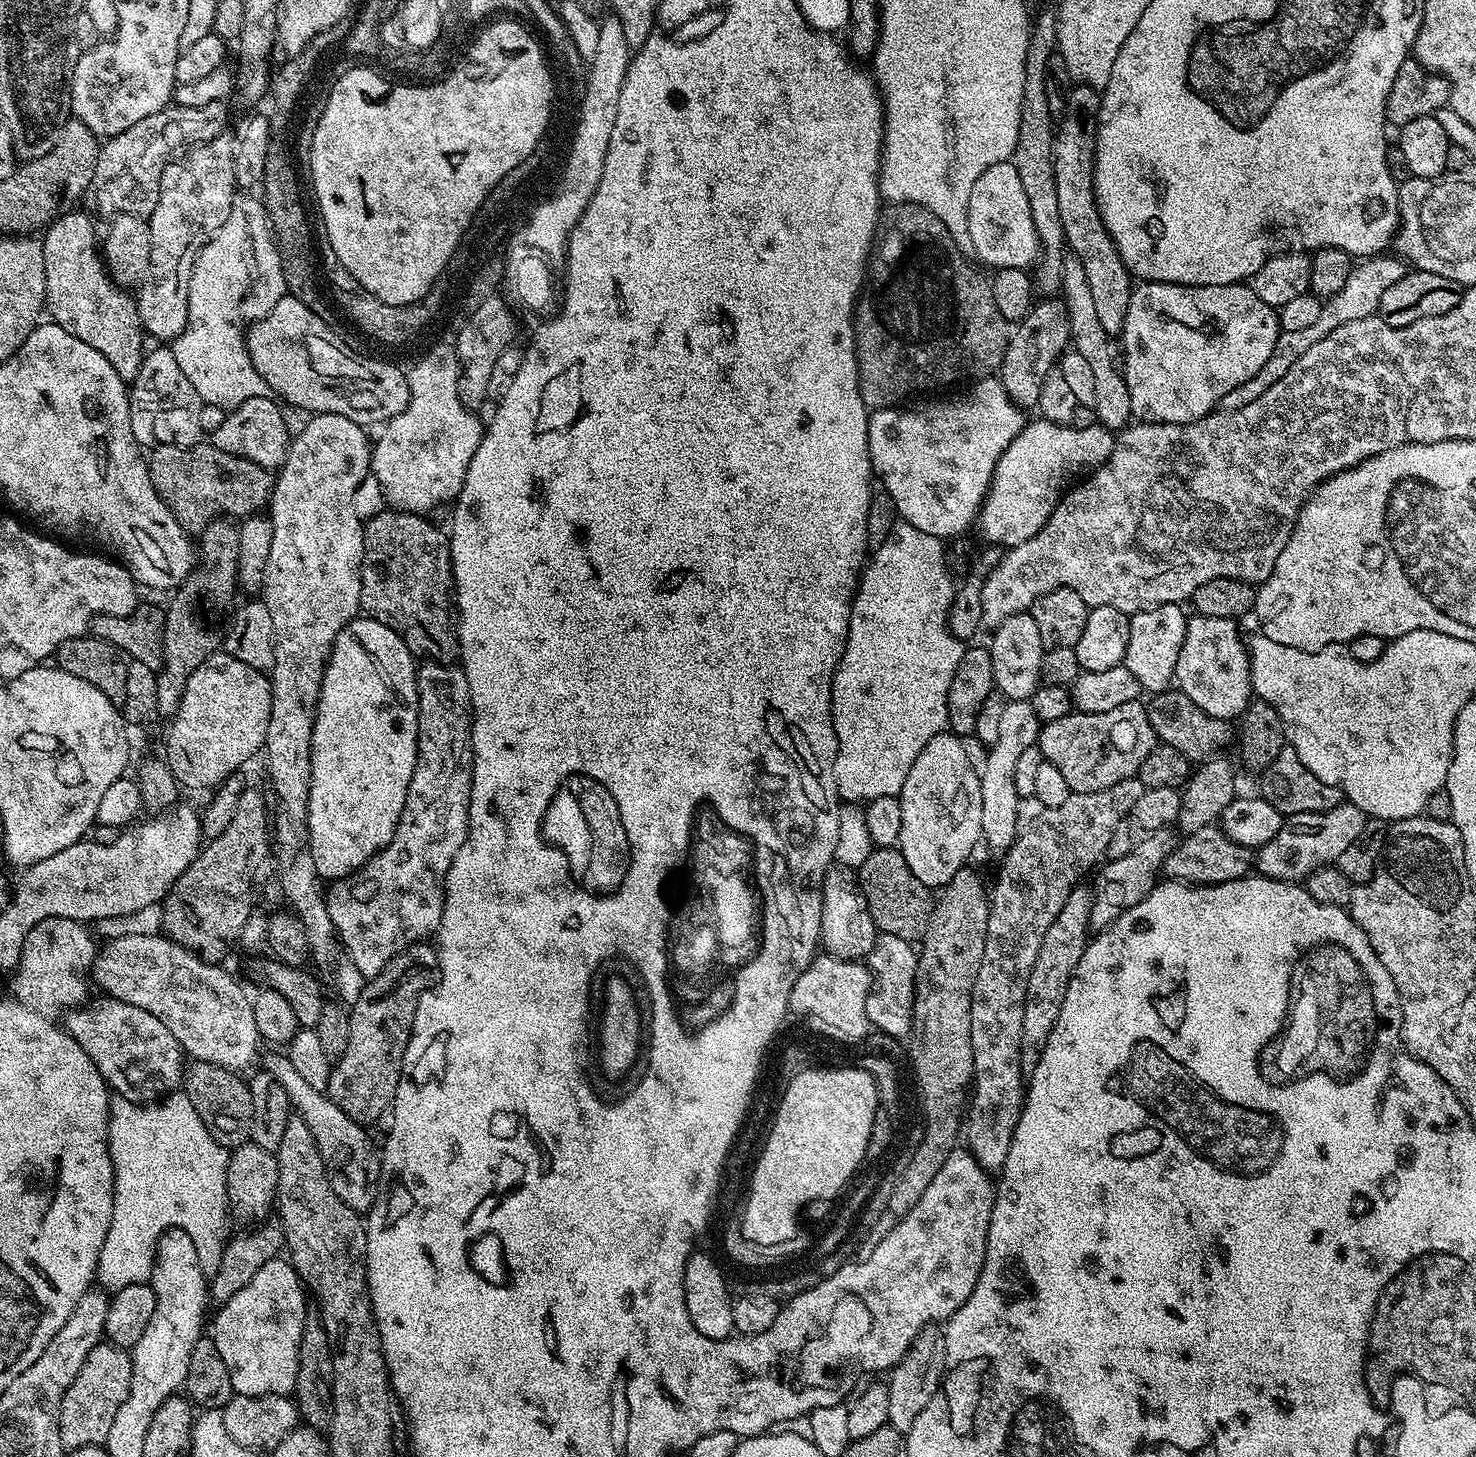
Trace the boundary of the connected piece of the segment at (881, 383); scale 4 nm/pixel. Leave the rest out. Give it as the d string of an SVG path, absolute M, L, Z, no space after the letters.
M892 204L883 209L880 223L876 230L876 239L872 245L870 259L866 264L866 283L854 305L854 351L858 362L858 386L862 394L862 402L870 410L878 408L894 408L905 403L907 396L915 392L932 392L935 388L948 388L951 384L960 384L963 380L975 382L1000 371L1000 363L1006 354L1010 323L998 310L994 296L991 294L989 277L980 272L972 272L967 264L965 253L960 251L954 238L946 230L944 223L930 210L920 204Z

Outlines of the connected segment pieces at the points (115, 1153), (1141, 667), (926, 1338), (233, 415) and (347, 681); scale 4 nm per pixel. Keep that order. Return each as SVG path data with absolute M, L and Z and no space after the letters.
M173 1090L167 1096L146 1104L135 1104L113 1095L108 1101L108 1153L114 1176L112 1217L106 1242L102 1242L95 1283L109 1293L145 1283L151 1277L156 1262L156 1244L160 1236L172 1227L181 1227L190 1234L204 1273L216 1272L226 1243L224 1227L230 1223L227 1196L230 1152L210 1136L187 1094L183 1090Z
M1179 603L1159 604L1156 608L1143 608L1130 616L1130 634L1126 642L1123 665L1134 674L1145 693L1165 691L1173 683L1178 654L1182 654L1182 642L1186 638L1188 625L1188 616L1180 608L1183 607Z
M925 1326L914 1338L910 1350L896 1363L887 1377L888 1393L890 1394L890 1414L888 1424L897 1428L901 1434L906 1434L910 1426L914 1426L914 1418L926 1410L930 1398L941 1391L944 1379L944 1363L946 1362L946 1338L944 1328L940 1326Z
M271 395L250 398L225 415L228 417L213 430L210 443L218 450L226 450L226 454L241 456L269 470L279 470L284 466L290 443L290 432L288 436L288 424L284 421L283 410Z
M338 634L324 668L312 727L306 845L314 870L324 882L345 880L388 845L406 806L406 790L416 765L420 737L416 705L400 708L400 700L380 684L380 676L376 676L376 668L372 668L373 659L364 656L361 649L357 640L348 640L348 636Z

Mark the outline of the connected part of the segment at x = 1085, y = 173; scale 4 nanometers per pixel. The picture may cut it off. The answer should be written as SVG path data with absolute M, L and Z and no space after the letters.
M1085 84L1067 89L1066 110L1059 117L1052 148L1054 185L1058 194L1058 213L1071 255L1082 262L1086 283L1094 301L1096 313L1106 334L1119 337L1126 326L1126 310L1130 306L1133 277L1122 262L1110 234L1100 217L1092 185L1092 171L1096 165L1096 119L1100 109L1100 92Z

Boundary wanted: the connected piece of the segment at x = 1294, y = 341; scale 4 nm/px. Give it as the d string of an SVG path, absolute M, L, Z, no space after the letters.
M1377 254L1361 259L1353 267L1346 286L1323 301L1324 309L1322 314L1318 314L1318 322L1313 322L1311 326L1303 328L1303 330L1281 332L1278 342L1274 346L1274 354L1270 354L1270 358L1266 358L1266 366L1262 366L1262 370L1258 370L1258 374L1254 374L1254 378L1242 382L1242 386L1234 386L1234 390L1230 390L1230 394L1226 394L1226 398L1220 400L1219 407L1233 412L1242 406L1250 406L1250 402L1254 402L1254 398L1258 398L1258 394L1262 394L1267 388L1274 386L1274 382L1278 382L1278 378L1282 378L1282 374L1286 374L1286 370L1290 370L1290 366L1294 366L1294 362L1298 362L1298 358L1302 358L1302 354L1306 354L1306 350L1310 350L1310 346L1314 346L1314 342L1322 342L1322 338L1326 338L1326 334L1330 334L1330 330L1338 330L1338 326L1346 326L1346 322L1358 322L1358 318L1370 318L1377 315L1380 311L1382 294L1386 294L1386 290L1390 290L1390 286L1394 286L1394 282L1398 282L1398 278L1402 278L1410 271L1409 265L1403 259L1397 258L1395 255L1392 255L1393 257L1388 255Z

